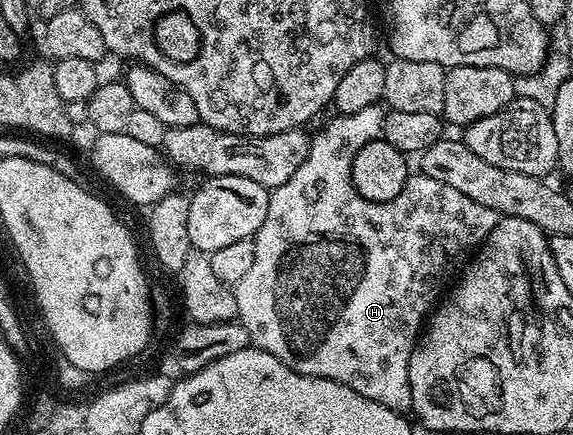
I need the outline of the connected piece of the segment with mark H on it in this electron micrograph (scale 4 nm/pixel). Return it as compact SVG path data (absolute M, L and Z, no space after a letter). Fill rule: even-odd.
M379 105L362 108L362 112L353 114L336 114L317 132L308 144L308 155L292 176L277 190L271 191L268 196L268 211L262 228L254 236L254 264L250 264L250 272L242 276L242 280L235 283L234 291L237 300L236 318L241 326L246 328L251 345L257 350L270 352L286 368L299 374L325 378L346 384L346 388L354 388L358 396L366 396L366 400L374 400L391 410L408 412L412 410L410 396L410 356L412 349L422 333L426 319L431 315L438 299L441 297L440 285L461 267L469 254L479 247L488 237L490 231L496 227L500 216L492 208L485 208L476 200L470 199L462 192L455 191L450 185L441 184L421 174L409 175L406 184L398 192L398 196L386 202L371 202L366 200L354 188L352 183L352 165L358 149L356 134L364 134L368 130L368 118L379 119L382 110Z

